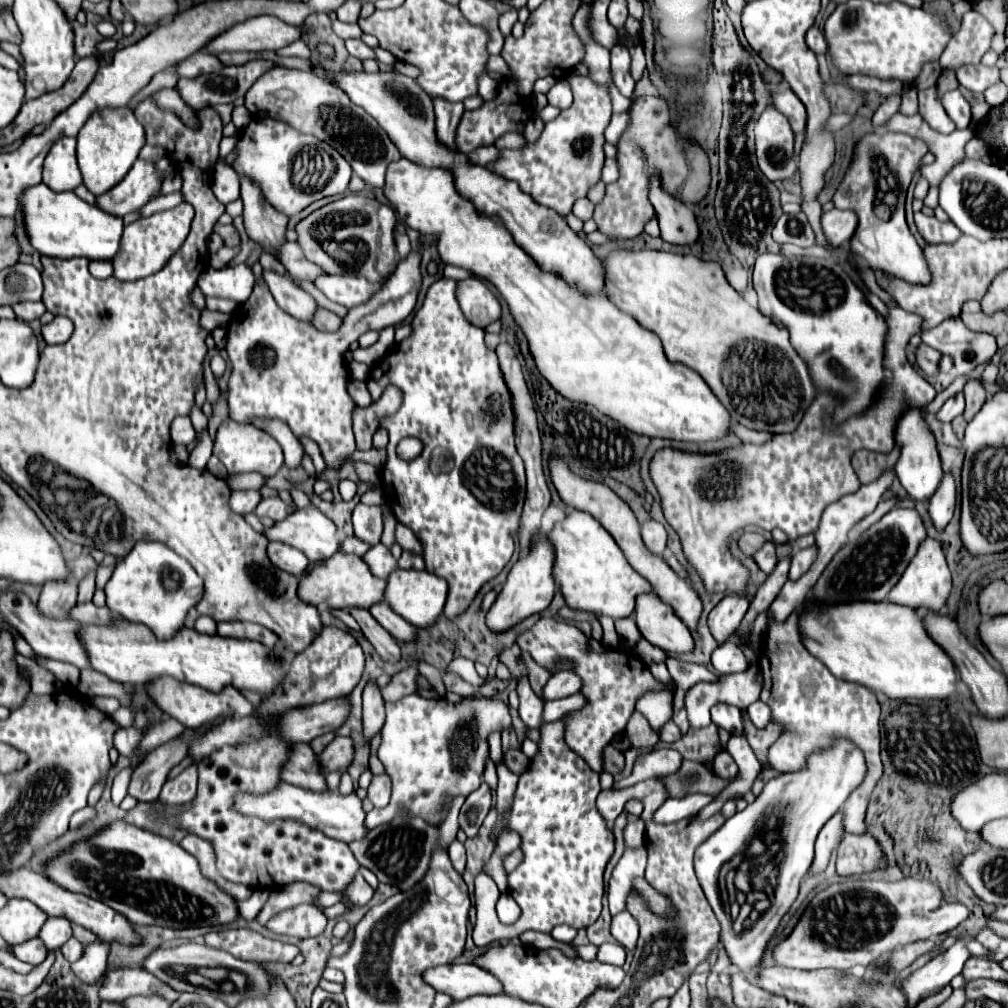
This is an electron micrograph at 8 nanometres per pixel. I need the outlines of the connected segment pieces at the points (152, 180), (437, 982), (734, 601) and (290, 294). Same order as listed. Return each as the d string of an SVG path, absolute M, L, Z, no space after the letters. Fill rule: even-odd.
M136 160L120 184L96 198L96 206L112 216L122 218L124 214L142 208L150 196L160 190L160 184L162 178L156 174L154 162Z
M448 964L422 972L426 984L436 992L452 996L452 1000L464 1000L476 994L502 994L502 984L482 968L474 964Z
M728 594L712 608L712 612L708 614L708 628L718 644L724 644L740 628L748 606L750 602L746 596Z
M264 270L264 280L276 300L276 304L298 320L310 322L316 310L316 300L304 292L292 278L282 276L274 270Z

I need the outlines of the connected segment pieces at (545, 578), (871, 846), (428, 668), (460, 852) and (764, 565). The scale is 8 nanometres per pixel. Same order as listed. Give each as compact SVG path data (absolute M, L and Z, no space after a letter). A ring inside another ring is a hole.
M542 536L540 542L534 544L532 550L526 556L522 556L510 570L502 592L496 596L496 602L492 604L492 608L486 614L488 630L492 630L496 634L506 632L506 630L514 628L518 622L522 622L524 618L548 608L548 604L554 598L554 590L556 590L556 582L552 576L552 564L554 564L554 550L552 550L548 538Z
M870 834L844 836L836 858L836 870L840 876L858 876L874 872L884 868L884 864L886 864L884 850L874 836Z
M422 661L418 663L418 670L420 674L428 680L428 682L435 688L435 690L444 699L446 694L446 689L442 681L442 672L439 671L434 666L429 665Z
M454 840L450 844L450 848L448 848L448 856L450 856L450 862L452 862L454 870L458 870L462 874L464 868L466 868L466 850L464 850L464 844Z
M766 542L766 544L764 544L764 548L762 548L760 552L756 552L754 560L758 562L758 566L760 566L766 574L770 574L770 572L776 568L776 564L778 564L776 546L774 546L772 542Z

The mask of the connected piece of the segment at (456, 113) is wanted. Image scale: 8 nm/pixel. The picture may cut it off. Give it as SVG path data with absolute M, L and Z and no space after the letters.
M434 98L434 110L436 110L438 140L450 148L456 148L454 134L456 134L456 126L460 122L460 116L464 114L464 104L448 102L444 98Z

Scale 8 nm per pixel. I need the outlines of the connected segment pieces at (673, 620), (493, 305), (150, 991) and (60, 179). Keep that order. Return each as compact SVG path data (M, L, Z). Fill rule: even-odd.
M654 592L636 596L634 620L640 634L668 654L682 654L694 648L688 626L676 616L672 606L664 604Z
M466 278L456 282L456 298L466 320L478 328L486 328L500 318L500 304L496 296L480 278Z
M122 968L108 972L100 988L100 998L110 1002L124 1002L130 996L162 996L164 1000L174 1002L180 992L170 988L166 982L158 980L148 970Z
M60 138L44 160L44 180L56 192L72 192L82 184L76 164L76 138Z

